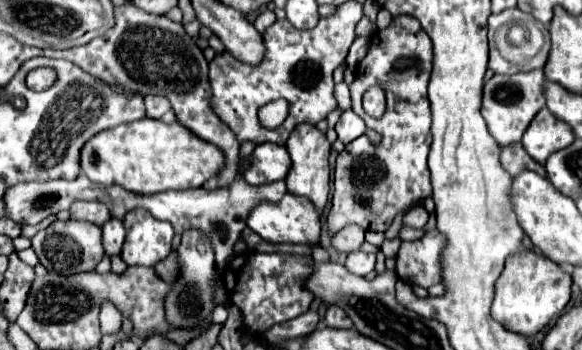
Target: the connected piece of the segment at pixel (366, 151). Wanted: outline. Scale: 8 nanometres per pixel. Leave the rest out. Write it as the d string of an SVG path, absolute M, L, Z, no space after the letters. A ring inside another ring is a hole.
M397 16L385 30L379 30L371 36L367 56L355 68L355 80L349 88L351 88L351 100L353 100L351 108L365 120L367 128L381 134L381 142L373 144L367 136L359 136L357 140L349 142L343 152L339 152L335 162L335 192L333 192L331 210L327 214L329 236L335 236L339 230L343 230L349 224L357 224L367 232L387 232L387 228L393 224L393 218L401 210L407 210L409 206L413 206L421 196L431 194L429 168L427 168L427 152L431 144L431 132L429 132L431 110L427 100L427 84L431 76L431 62L433 62L431 38L423 32L421 24L413 16ZM399 60L413 60L415 64L407 68L395 68ZM373 84L383 84L383 88L387 90L387 108L381 118L371 118L361 108L361 94Z

